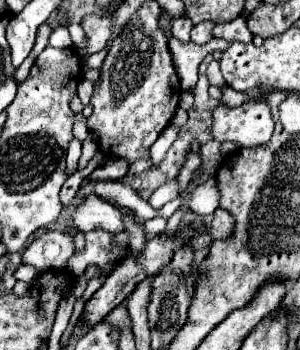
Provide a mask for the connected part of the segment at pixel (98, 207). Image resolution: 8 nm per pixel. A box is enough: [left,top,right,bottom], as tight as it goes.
[73,194,123,232]

